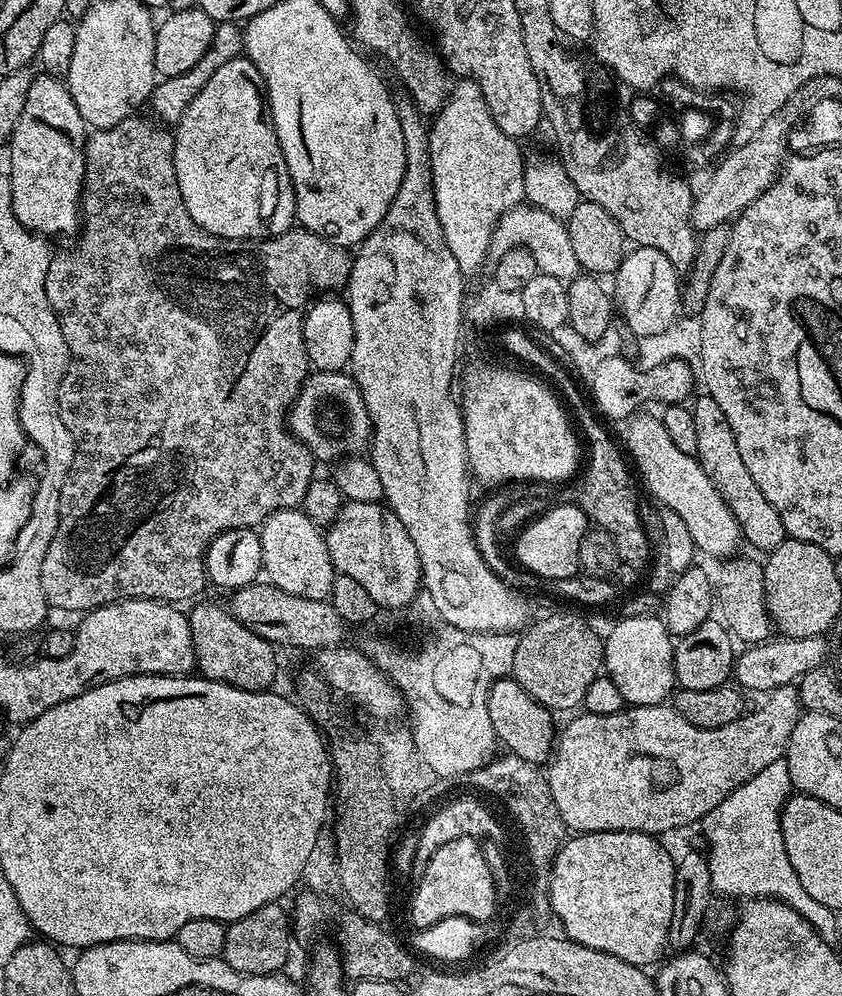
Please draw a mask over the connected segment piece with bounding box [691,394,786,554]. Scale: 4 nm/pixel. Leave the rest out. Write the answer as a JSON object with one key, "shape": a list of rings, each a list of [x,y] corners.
{"shape":[[[706,394],[698,396],[695,397],[696,404],[691,405],[698,438],[695,457],[700,461],[702,470],[706,470],[706,474],[714,482],[718,494],[722,494],[726,506],[730,506],[730,514],[734,514],[738,522],[741,537],[747,543],[749,540],[754,547],[761,548],[761,553],[767,554],[786,539],[782,518],[778,518],[778,510],[774,510],[774,506],[766,502],[762,490],[758,490],[754,478],[750,478],[750,470],[746,470],[742,463],[742,454],[738,454],[734,430],[730,430],[730,422],[726,422],[726,414],[722,414],[718,402],[714,402],[714,398]]]}

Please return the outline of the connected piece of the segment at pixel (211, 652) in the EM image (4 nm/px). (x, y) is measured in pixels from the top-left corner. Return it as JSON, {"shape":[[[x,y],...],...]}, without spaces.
{"shape":[[[193,603],[192,612],[187,613],[199,675],[242,690],[269,691],[276,680],[277,649],[274,645],[254,634],[254,630],[242,626],[242,622],[238,622],[238,618],[234,618],[223,603],[200,603]]]}

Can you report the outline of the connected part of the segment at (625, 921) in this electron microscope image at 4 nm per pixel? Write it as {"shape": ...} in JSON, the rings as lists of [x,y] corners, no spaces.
{"shape":[[[585,832],[565,839],[564,845],[560,847],[560,853],[556,856],[556,861],[552,864],[552,876],[549,878],[549,902],[552,904],[553,916],[555,916],[559,926],[561,924],[564,927],[564,930],[562,930],[563,935],[571,943],[590,946],[599,952],[614,954],[614,958],[622,958],[622,962],[630,962],[631,964],[639,964],[641,966],[649,966],[648,964],[652,963],[655,965],[665,955],[663,952],[666,952],[668,942],[670,914],[674,914],[676,860],[656,840],[659,839],[647,832]]]}

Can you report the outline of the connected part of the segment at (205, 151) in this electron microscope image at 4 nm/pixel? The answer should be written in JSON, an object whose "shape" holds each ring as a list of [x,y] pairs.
{"shape":[[[241,54],[230,62],[226,62],[226,66],[221,66],[211,76],[210,82],[206,82],[206,86],[202,86],[202,90],[198,90],[194,102],[190,102],[190,106],[186,106],[186,114],[182,114],[179,124],[175,125],[174,139],[176,145],[172,151],[172,161],[178,178],[178,190],[182,190],[182,202],[186,202],[186,210],[190,214],[190,218],[194,218],[194,222],[198,222],[198,226],[202,226],[202,230],[231,240],[250,240],[253,238],[266,240],[270,236],[281,236],[283,232],[287,232],[293,227],[296,220],[296,195],[292,189],[292,179],[288,173],[286,158],[282,154],[282,146],[278,142],[276,128],[272,125],[272,113],[268,111],[264,79],[258,66],[254,66],[254,62],[249,60],[247,55]]]}

